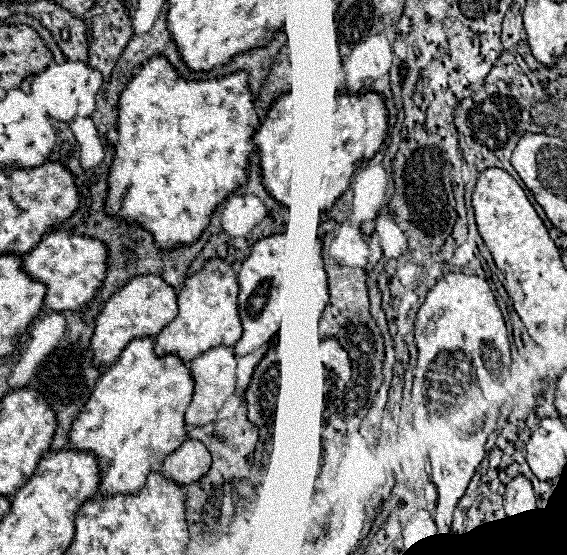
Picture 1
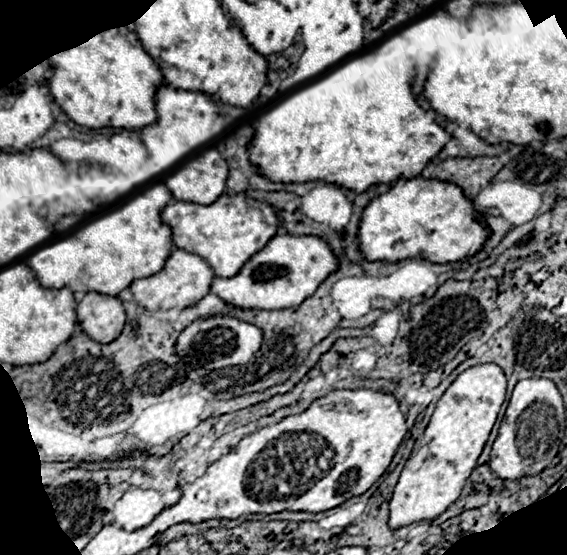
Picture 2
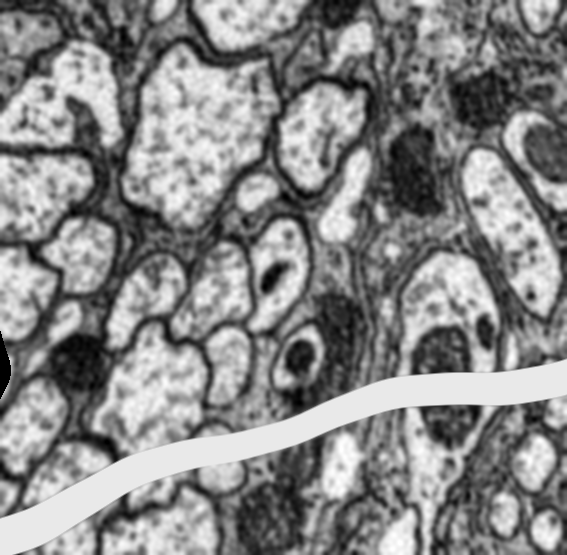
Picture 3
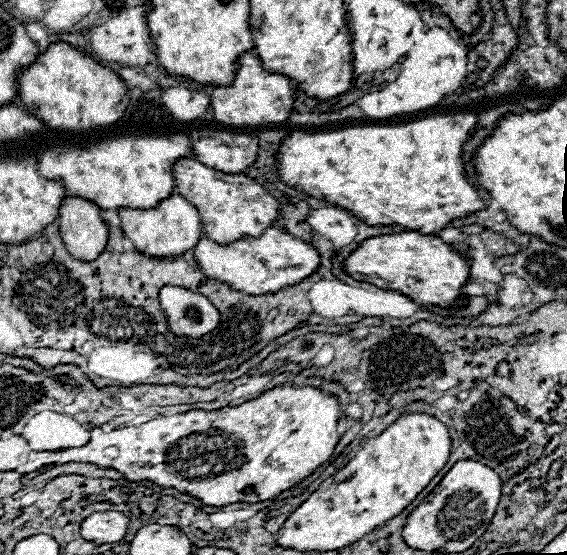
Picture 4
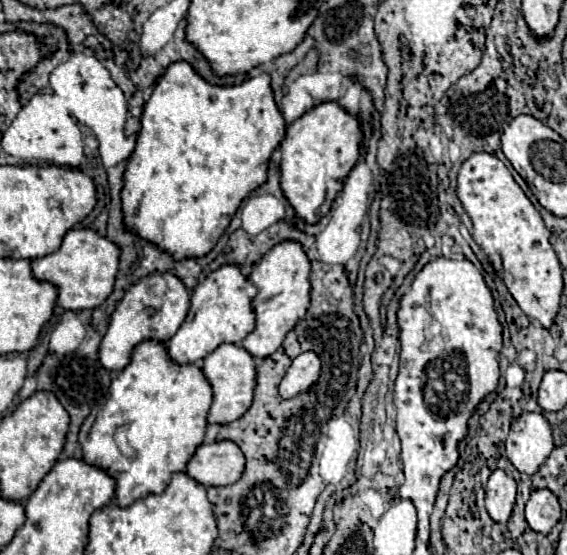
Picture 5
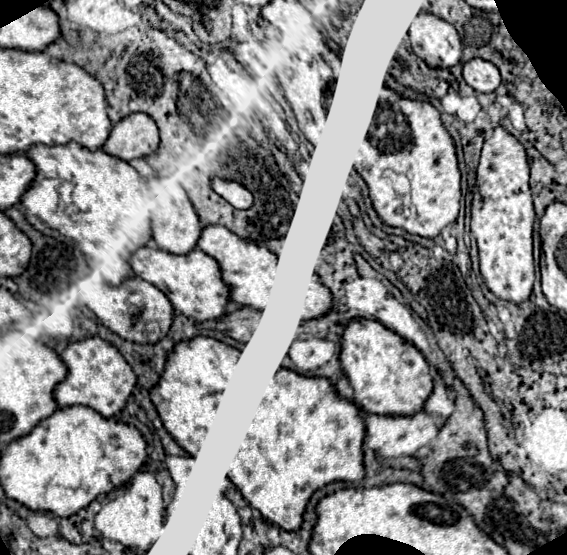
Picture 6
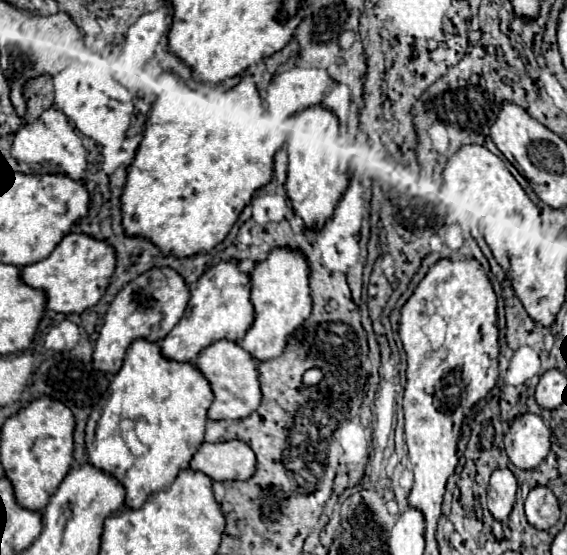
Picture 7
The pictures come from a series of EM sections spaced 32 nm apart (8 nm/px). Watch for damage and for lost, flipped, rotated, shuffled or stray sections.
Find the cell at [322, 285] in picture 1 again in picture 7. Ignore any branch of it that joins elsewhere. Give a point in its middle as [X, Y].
[281, 293]

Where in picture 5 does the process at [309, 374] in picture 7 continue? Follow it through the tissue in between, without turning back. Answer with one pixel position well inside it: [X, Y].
[305, 371]

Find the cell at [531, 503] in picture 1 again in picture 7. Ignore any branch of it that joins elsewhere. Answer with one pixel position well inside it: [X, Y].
[501, 492]

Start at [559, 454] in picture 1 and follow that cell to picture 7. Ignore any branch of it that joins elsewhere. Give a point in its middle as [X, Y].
[527, 442]

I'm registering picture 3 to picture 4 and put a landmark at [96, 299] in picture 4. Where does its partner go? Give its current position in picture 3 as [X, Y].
[279, 475]

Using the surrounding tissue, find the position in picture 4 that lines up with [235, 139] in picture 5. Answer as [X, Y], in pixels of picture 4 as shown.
[404, 189]

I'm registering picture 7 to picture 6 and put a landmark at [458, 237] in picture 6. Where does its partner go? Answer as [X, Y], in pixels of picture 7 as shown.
[467, 241]

